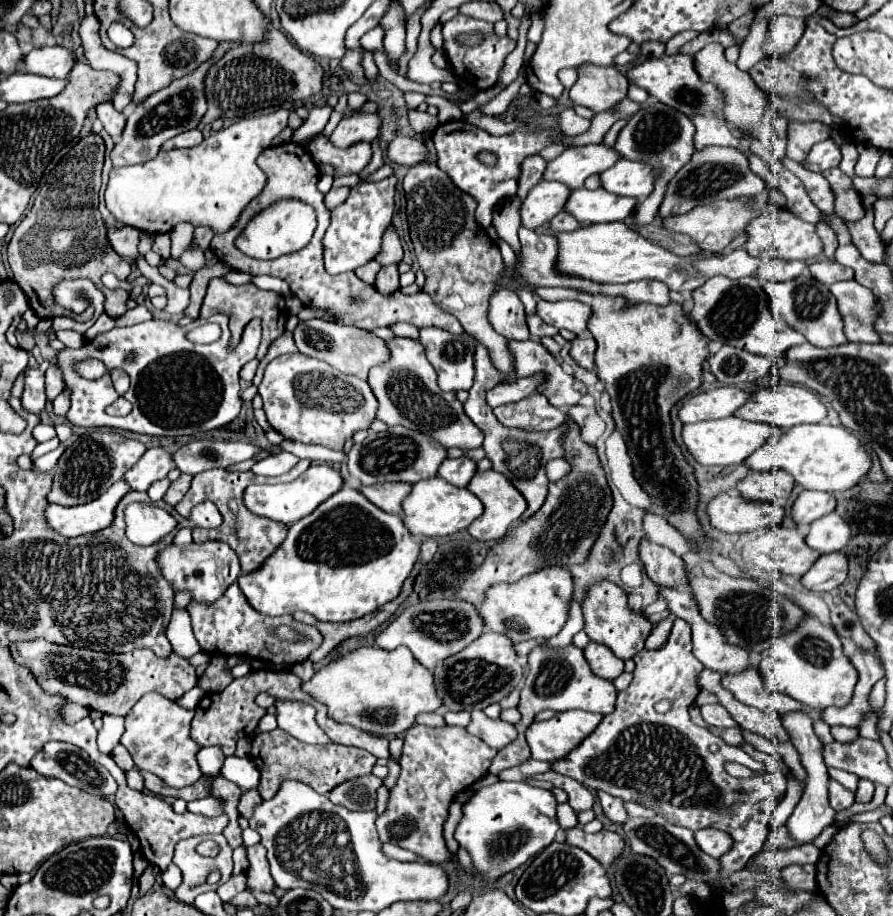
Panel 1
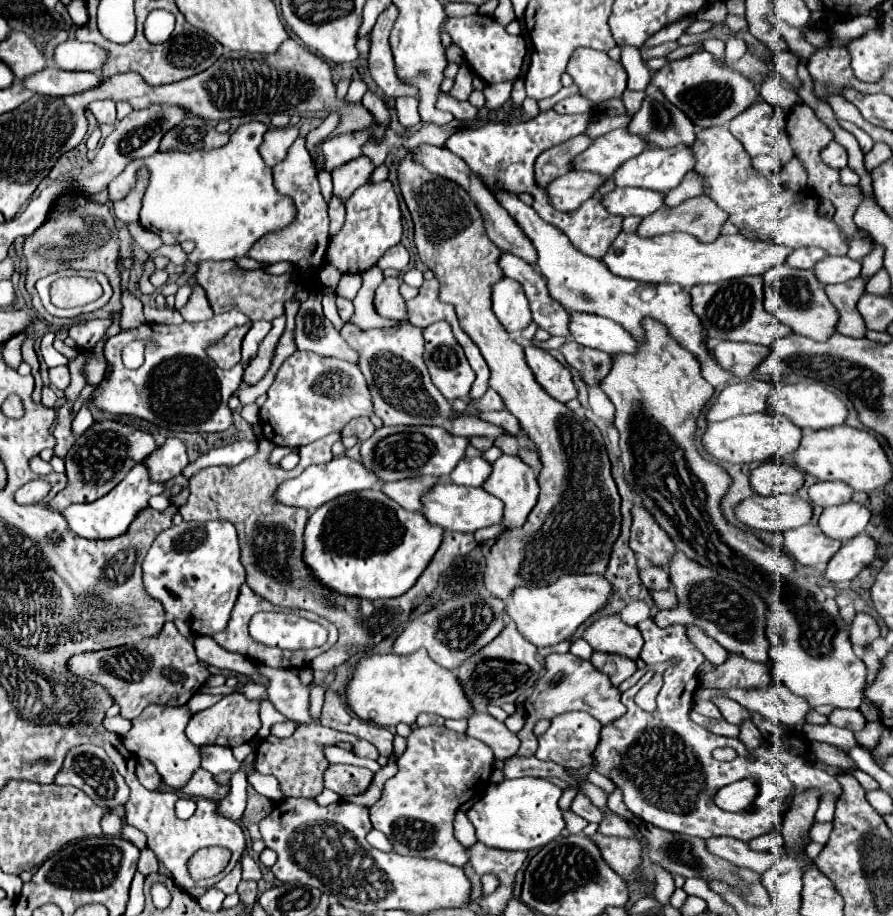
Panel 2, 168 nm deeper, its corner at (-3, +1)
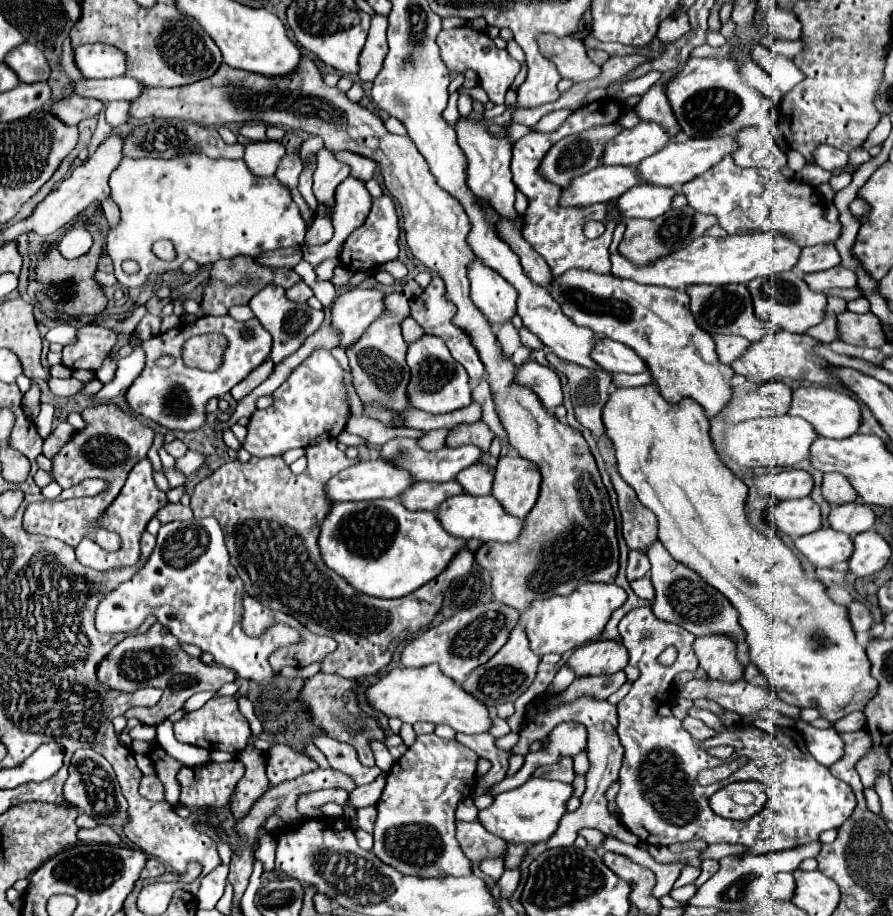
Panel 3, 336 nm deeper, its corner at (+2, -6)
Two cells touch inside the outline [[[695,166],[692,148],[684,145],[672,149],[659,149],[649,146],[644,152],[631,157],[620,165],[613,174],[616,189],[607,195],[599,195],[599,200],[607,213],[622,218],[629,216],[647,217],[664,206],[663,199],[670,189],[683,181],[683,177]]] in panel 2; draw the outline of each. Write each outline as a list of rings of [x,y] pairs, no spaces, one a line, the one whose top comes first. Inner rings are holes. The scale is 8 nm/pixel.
[[[684,145],[672,147],[672,149],[659,149],[649,146],[644,152],[631,157],[620,165],[613,174],[616,187],[639,187],[640,189],[651,189],[657,193],[668,193],[670,189],[683,181],[683,177],[695,166],[695,154],[692,148]]]
[[[616,187],[612,193],[599,195],[599,200],[607,213],[622,218],[629,216],[647,217],[664,206],[663,193],[639,187]]]

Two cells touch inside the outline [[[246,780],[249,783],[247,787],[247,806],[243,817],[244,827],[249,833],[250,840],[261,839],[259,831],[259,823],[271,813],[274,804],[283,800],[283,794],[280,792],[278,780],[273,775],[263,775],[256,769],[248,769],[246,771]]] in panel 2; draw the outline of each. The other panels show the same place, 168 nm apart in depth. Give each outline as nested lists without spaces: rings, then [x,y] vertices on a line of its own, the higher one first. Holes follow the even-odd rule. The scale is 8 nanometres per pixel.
[[[248,769],[246,771],[246,780],[249,786],[253,787],[258,794],[267,797],[269,801],[277,802],[283,800],[278,780],[273,775],[263,775],[257,772],[256,769]]]
[[[247,787],[247,806],[243,817],[244,827],[249,833],[250,840],[261,839],[259,823],[271,813],[275,802],[258,794],[253,787]]]

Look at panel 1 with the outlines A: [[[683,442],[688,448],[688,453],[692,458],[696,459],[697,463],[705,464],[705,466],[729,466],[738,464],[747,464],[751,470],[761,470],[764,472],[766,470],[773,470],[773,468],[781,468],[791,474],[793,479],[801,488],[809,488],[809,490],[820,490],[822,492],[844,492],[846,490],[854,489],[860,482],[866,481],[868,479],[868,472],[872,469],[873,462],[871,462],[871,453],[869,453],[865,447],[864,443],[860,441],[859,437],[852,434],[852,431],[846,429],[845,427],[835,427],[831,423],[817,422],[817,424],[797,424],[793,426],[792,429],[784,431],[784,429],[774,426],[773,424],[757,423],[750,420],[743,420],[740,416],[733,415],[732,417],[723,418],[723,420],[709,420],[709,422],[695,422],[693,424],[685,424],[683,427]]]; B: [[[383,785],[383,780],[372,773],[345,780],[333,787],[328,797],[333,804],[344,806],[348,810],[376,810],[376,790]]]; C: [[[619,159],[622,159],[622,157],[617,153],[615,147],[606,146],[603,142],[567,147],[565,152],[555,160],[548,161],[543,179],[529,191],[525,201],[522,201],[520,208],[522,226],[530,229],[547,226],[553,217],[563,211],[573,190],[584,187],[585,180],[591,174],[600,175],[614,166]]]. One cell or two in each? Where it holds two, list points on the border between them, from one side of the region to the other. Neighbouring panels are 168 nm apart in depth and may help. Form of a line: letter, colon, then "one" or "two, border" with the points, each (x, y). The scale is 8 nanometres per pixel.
A: two, border (784, 432), (777, 437), (768, 438), (744, 461)
B: one
C: two, border (543, 179), (561, 181), (572, 190)

